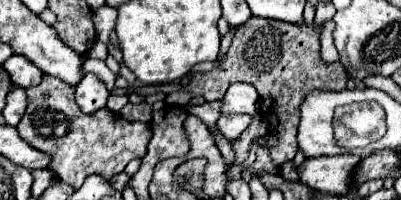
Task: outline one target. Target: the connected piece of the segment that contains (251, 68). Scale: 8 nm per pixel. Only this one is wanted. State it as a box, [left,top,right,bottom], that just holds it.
[165,17,347,167]

